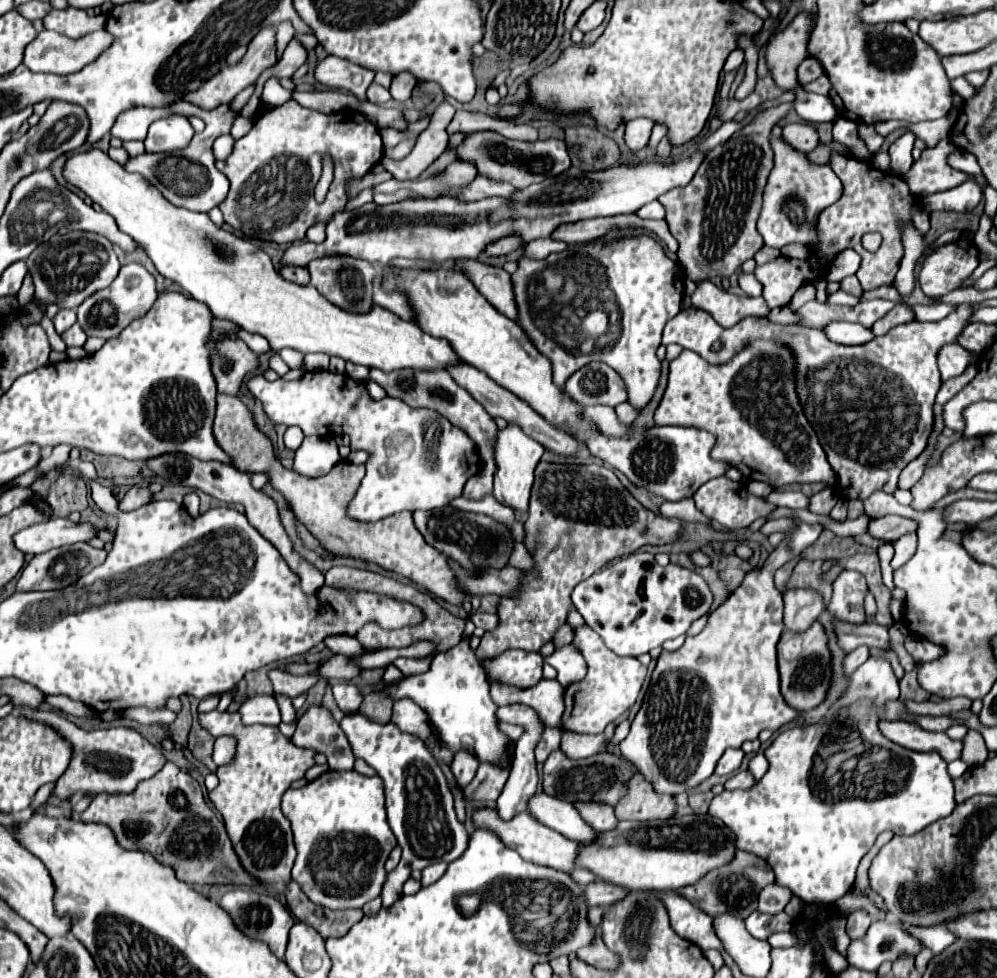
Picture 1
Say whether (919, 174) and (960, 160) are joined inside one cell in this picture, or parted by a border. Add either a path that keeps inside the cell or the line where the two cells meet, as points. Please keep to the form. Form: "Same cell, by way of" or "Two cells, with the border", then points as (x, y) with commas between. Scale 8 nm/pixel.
Two cells, with the border (956, 149), (949, 156), (949, 164), (955, 170), (964, 172), (965, 174), (970, 174), (973, 177)

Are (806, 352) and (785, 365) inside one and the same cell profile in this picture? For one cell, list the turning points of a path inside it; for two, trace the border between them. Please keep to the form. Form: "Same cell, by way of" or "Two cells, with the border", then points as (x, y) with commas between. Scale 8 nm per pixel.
Two cells, with the border (756, 339), (785, 340), (794, 349), (796, 361), (798, 362), (796, 389), (798, 390), (800, 402)

